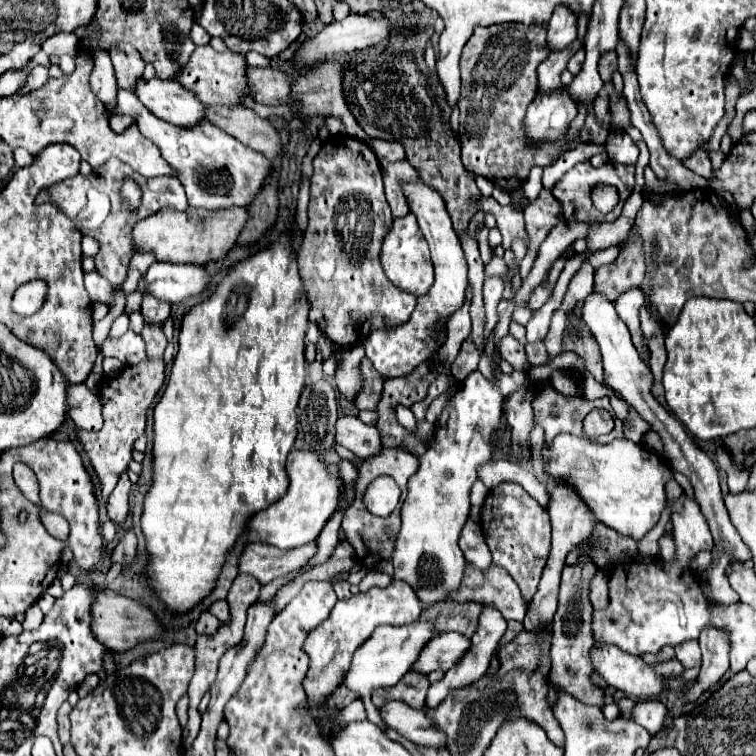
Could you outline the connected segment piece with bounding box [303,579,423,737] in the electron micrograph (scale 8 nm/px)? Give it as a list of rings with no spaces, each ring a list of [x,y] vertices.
[[[393,579],[387,587],[371,587],[365,593],[357,593],[357,595],[351,595],[349,599],[339,601],[333,607],[329,619],[323,621],[317,629],[313,629],[309,633],[309,637],[305,641],[305,651],[309,653],[311,663],[309,663],[309,673],[307,673],[307,679],[303,681],[303,685],[305,685],[305,691],[309,691],[309,711],[327,737],[331,737],[331,733],[337,733],[337,727],[341,727],[341,723],[329,723],[329,719],[333,719],[335,713],[319,711],[315,705],[323,703],[323,699],[329,693],[333,693],[335,687],[339,687],[341,673],[345,673],[345,669],[349,669],[349,661],[351,661],[353,651],[365,639],[369,639],[371,633],[379,625],[413,623],[413,621],[417,621],[421,609],[423,607],[417,601],[417,595],[413,593],[413,589],[405,581]]]

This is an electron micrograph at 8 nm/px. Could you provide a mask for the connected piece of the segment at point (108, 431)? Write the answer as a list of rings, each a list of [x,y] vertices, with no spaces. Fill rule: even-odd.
[[[145,325],[143,329],[155,329],[155,339],[153,345],[149,345],[149,355],[147,361],[133,365],[133,367],[123,367],[121,373],[117,375],[107,375],[101,381],[99,387],[99,401],[103,407],[103,419],[105,425],[99,431],[83,431],[75,429],[79,443],[83,445],[99,481],[101,481],[101,499],[107,501],[113,487],[119,481],[119,475],[127,471],[129,463],[133,461],[133,443],[139,435],[143,435],[145,425],[147,425],[147,409],[151,407],[155,395],[163,387],[165,381],[165,361],[163,361],[163,351],[167,347],[167,339],[163,337],[163,331],[159,325]]]

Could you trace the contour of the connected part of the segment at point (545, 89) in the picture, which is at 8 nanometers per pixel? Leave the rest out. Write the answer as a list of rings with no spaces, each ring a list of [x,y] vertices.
[[[575,39],[567,49],[559,51],[559,53],[551,53],[539,65],[539,91],[537,91],[537,95],[549,95],[557,87],[561,87],[561,73],[567,69],[567,61],[581,47],[583,47],[581,41]]]

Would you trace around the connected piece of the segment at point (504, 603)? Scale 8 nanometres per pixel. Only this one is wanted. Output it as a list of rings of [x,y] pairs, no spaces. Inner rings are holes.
[[[467,565],[463,583],[457,593],[453,593],[455,601],[477,601],[483,605],[497,607],[505,619],[523,621],[527,603],[523,599],[521,589],[513,579],[503,571],[491,565],[489,571],[479,571]]]

